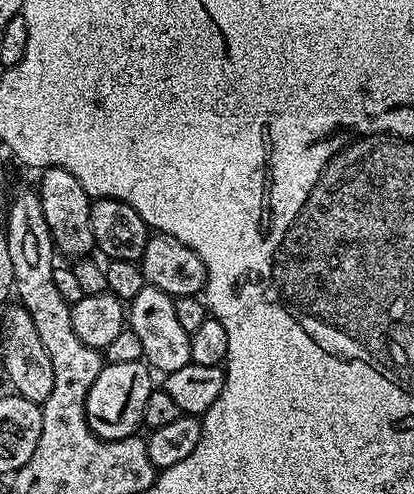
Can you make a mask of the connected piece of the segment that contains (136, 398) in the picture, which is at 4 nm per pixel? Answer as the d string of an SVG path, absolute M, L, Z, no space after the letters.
M143 361L129 365L107 363L103 366L87 394L87 424L91 432L102 439L132 438L138 432L135 430L140 430L145 401L149 401L149 393L153 390L151 375L152 368Z

